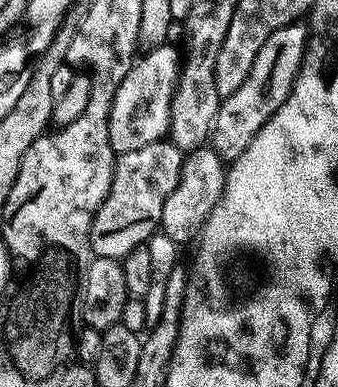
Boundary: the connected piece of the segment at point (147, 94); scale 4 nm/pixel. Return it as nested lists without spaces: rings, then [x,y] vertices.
[[[173,45],[156,46],[147,49],[130,67],[128,76],[116,88],[116,96],[112,100],[112,112],[108,120],[108,136],[115,155],[124,152],[136,152],[136,148],[144,148],[153,142],[161,142],[170,133],[170,105],[174,99],[174,88],[178,82],[180,69],[180,54],[172,48]]]

